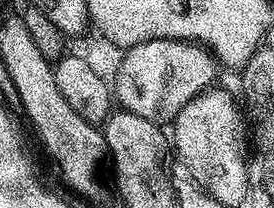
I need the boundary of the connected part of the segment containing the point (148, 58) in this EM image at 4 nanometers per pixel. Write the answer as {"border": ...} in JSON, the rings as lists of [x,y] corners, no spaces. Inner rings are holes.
{"border":[[[152,39],[128,48],[117,67],[117,80],[111,87],[124,110],[152,119],[158,125],[176,120],[177,115],[197,95],[214,86],[218,60],[213,51],[201,44],[183,39]]]}

